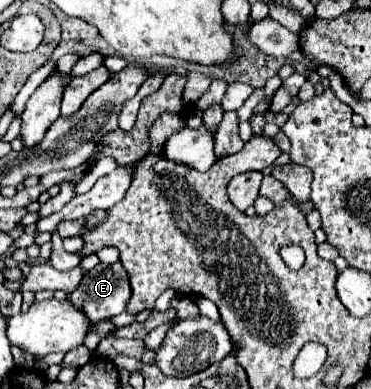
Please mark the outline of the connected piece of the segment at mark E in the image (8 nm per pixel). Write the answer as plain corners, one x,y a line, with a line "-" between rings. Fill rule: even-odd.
122,262
98,264
84,274
80,286
70,294
70,302
86,312
92,324
126,310
132,296
128,274

